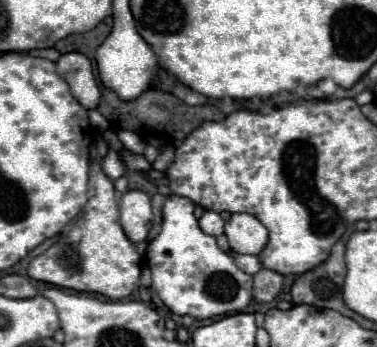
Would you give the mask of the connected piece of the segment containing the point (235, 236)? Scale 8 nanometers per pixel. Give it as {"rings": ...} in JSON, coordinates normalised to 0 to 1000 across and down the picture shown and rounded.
{"rings":[[[613,617],[597,640],[597,680],[613,720],[634,732],[687,732],[708,703],[708,657],[666,617]]]}

